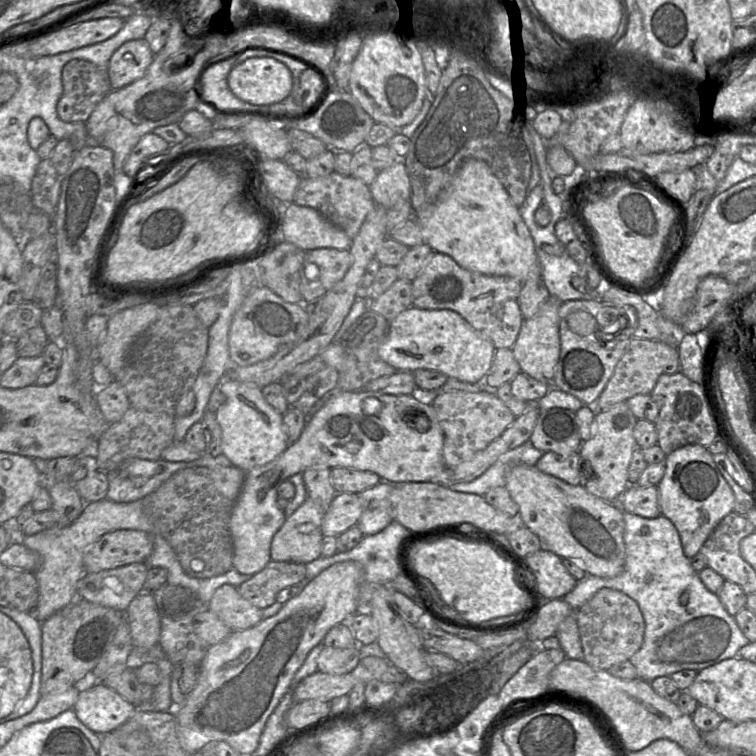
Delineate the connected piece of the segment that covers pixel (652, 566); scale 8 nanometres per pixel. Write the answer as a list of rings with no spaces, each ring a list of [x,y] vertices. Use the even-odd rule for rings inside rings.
[[[619,499],[608,503],[621,512],[625,522],[624,569],[619,575],[611,578],[586,575],[563,599],[573,610],[578,610],[599,590],[609,588],[623,592],[635,600],[644,618],[645,632],[641,648],[629,660],[635,666],[639,679],[645,681],[651,682],[657,677],[670,676],[681,670],[700,671],[725,659],[737,657],[739,650],[750,642],[738,627],[734,617],[727,612],[718,594],[709,591],[700,580],[698,572],[692,568],[690,559],[683,552],[680,536],[674,524],[663,515],[650,519],[632,514],[625,510]]]

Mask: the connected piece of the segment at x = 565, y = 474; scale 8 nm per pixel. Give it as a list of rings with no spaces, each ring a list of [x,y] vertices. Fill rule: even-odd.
[[[579,451],[568,457],[545,452],[535,464],[541,472],[556,477],[570,485],[583,485]]]

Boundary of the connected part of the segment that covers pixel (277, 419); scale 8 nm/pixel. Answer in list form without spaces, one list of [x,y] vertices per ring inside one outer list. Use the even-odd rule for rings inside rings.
[[[225,378],[218,387],[226,397],[215,412],[222,430],[221,454],[244,472],[268,464],[280,456],[290,441],[285,432],[283,415],[266,402],[262,389],[233,378]]]

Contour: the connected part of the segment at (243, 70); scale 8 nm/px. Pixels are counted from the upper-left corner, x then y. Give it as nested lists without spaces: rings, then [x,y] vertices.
[[[251,57],[234,65],[227,78],[230,91],[238,99],[256,106],[281,102],[289,95],[297,79],[292,65],[280,60],[271,57]]]

